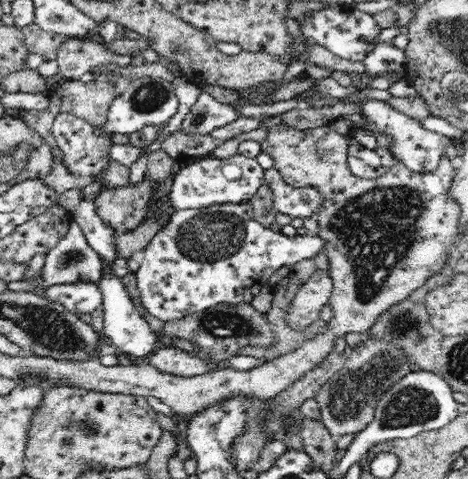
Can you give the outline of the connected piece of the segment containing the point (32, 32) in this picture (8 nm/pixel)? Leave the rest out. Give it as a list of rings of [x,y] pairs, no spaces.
[[[36,23],[28,24],[20,29],[28,52],[39,54],[46,60],[55,59],[60,45],[68,40],[74,40],[74,35],[56,34],[55,31],[44,30]]]

